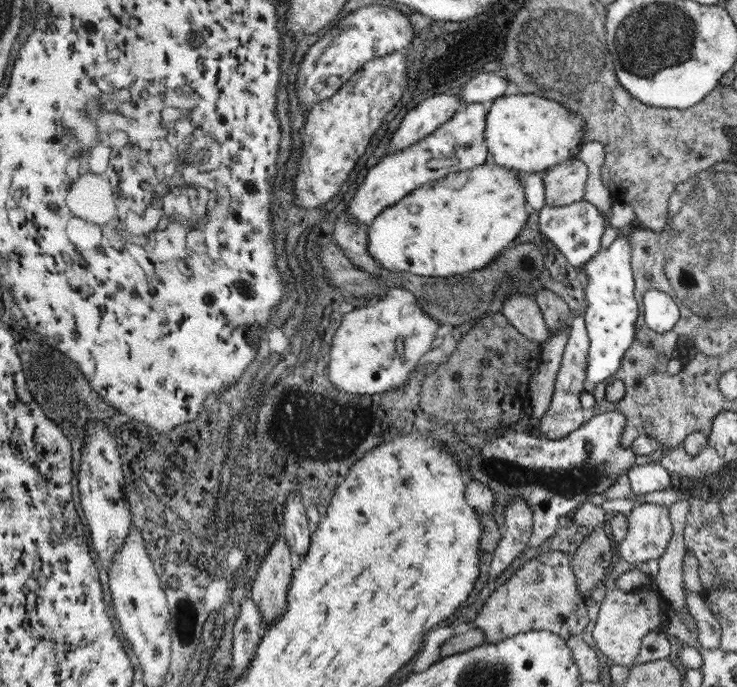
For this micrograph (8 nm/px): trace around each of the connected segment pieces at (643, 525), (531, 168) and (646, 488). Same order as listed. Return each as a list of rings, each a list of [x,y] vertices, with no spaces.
[[[655,504],[635,506],[627,514],[627,524],[627,536],[617,544],[617,554],[621,560],[631,566],[651,558],[659,560],[673,538],[669,508]]]
[[[535,94],[521,96],[501,96],[493,100],[493,106],[487,114],[487,148],[491,148],[491,158],[487,164],[501,166],[517,176],[527,176],[551,170],[563,162],[577,158],[583,148],[585,122],[581,116],[567,112],[561,104],[545,100]]]
[[[645,464],[645,466],[631,466],[629,472],[625,472],[629,476],[629,484],[633,494],[645,496],[645,494],[653,494],[653,492],[661,492],[669,488],[669,472],[661,466],[661,464]]]

